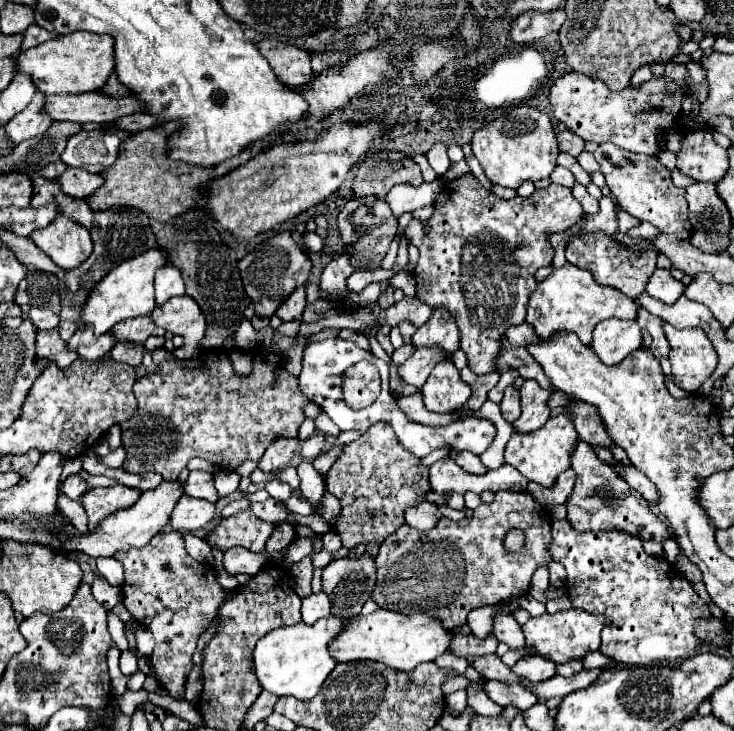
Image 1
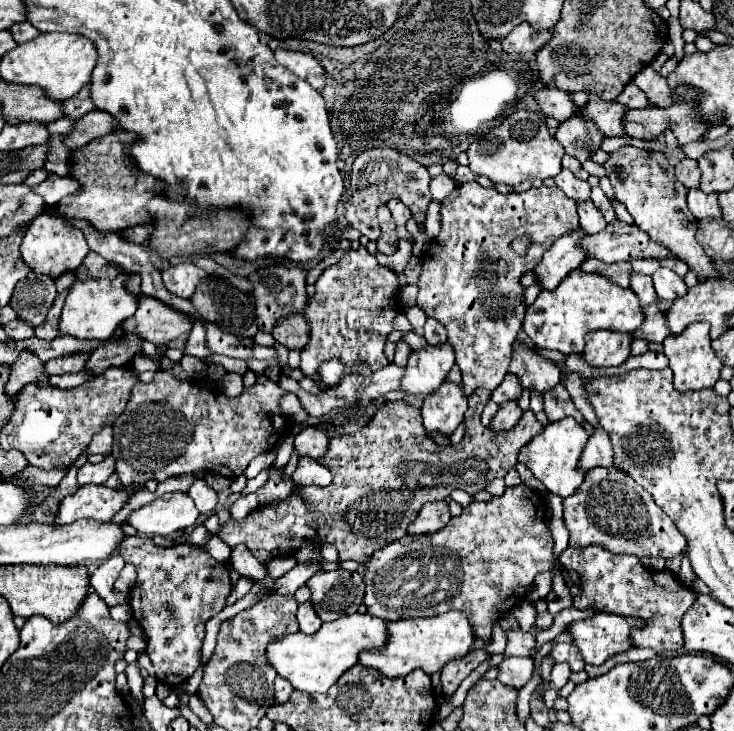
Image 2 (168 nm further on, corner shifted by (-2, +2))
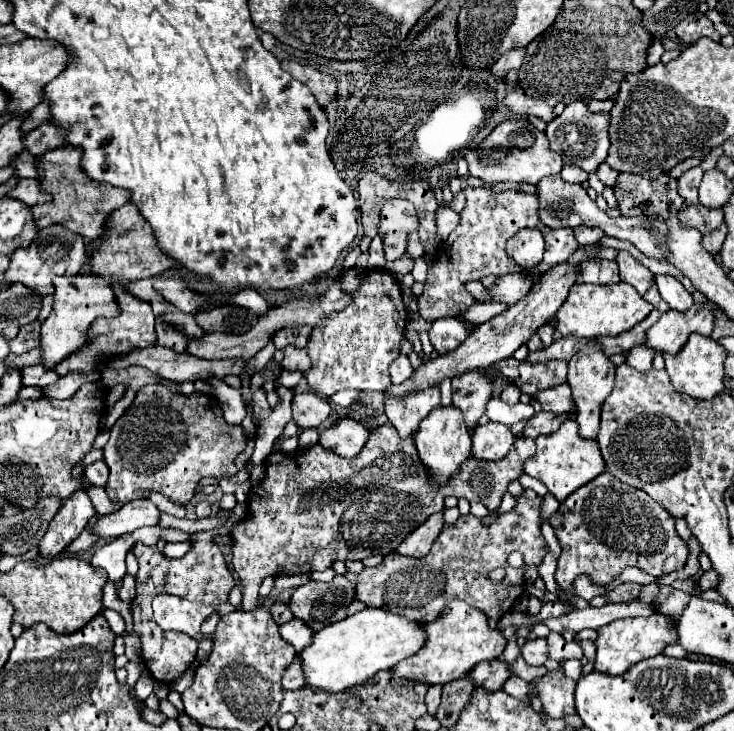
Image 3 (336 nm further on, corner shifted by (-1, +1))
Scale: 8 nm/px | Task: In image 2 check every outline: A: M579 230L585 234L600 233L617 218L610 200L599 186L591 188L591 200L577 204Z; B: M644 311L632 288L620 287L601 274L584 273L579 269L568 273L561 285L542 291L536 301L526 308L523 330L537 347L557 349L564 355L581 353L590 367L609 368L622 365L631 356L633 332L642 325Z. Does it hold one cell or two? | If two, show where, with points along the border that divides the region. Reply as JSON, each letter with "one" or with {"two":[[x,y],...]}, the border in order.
{"A":{"two":[[591,200],[603,216],[606,224]]},"B":{"two":[[632,334],[607,329],[591,330],[584,336],[581,353]]}}

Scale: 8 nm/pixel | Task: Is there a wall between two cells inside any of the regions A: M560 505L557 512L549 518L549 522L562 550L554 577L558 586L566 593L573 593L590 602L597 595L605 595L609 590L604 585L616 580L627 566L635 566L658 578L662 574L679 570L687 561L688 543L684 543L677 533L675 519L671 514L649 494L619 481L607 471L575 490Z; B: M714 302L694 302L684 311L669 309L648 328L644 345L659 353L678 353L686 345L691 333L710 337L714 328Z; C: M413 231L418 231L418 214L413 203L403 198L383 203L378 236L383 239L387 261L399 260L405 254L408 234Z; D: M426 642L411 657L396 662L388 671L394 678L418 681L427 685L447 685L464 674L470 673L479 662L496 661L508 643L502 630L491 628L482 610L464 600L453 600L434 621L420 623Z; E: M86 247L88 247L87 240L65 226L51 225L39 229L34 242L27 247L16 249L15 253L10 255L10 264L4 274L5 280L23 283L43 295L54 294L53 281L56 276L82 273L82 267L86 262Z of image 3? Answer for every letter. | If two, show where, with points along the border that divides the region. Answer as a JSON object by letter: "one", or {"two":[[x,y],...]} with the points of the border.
{"A":{"two":[[603,585],[596,585],[584,573],[580,573],[571,583],[571,590],[573,592]]},"B":"one","C":"one","D":"one","E":"one"}

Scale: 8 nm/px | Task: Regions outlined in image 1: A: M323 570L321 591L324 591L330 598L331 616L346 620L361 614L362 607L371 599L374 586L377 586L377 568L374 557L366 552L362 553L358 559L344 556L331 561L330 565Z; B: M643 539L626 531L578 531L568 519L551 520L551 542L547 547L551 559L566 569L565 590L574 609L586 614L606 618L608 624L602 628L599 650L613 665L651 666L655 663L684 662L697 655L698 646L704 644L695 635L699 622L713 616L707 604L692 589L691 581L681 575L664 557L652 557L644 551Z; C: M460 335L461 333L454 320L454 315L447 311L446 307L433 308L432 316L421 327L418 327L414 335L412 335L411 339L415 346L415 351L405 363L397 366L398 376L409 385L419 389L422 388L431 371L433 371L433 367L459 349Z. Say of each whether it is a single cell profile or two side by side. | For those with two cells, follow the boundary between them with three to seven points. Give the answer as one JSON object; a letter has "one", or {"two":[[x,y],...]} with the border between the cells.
{"A":"one","B":"one","C":{"two":[[415,347],[420,345],[438,345],[449,355]]}}

